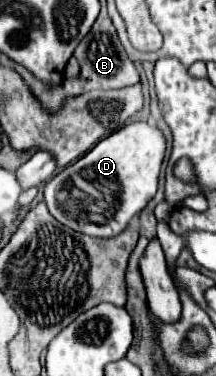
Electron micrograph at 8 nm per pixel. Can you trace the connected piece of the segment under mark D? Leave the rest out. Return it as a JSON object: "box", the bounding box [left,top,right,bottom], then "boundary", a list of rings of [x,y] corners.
{"box":[45,122,165,238],"boundary":[[[147,122],[123,126],[45,184],[45,204],[51,216],[87,236],[113,238],[121,234],[155,196],[165,148],[157,126]]]}

